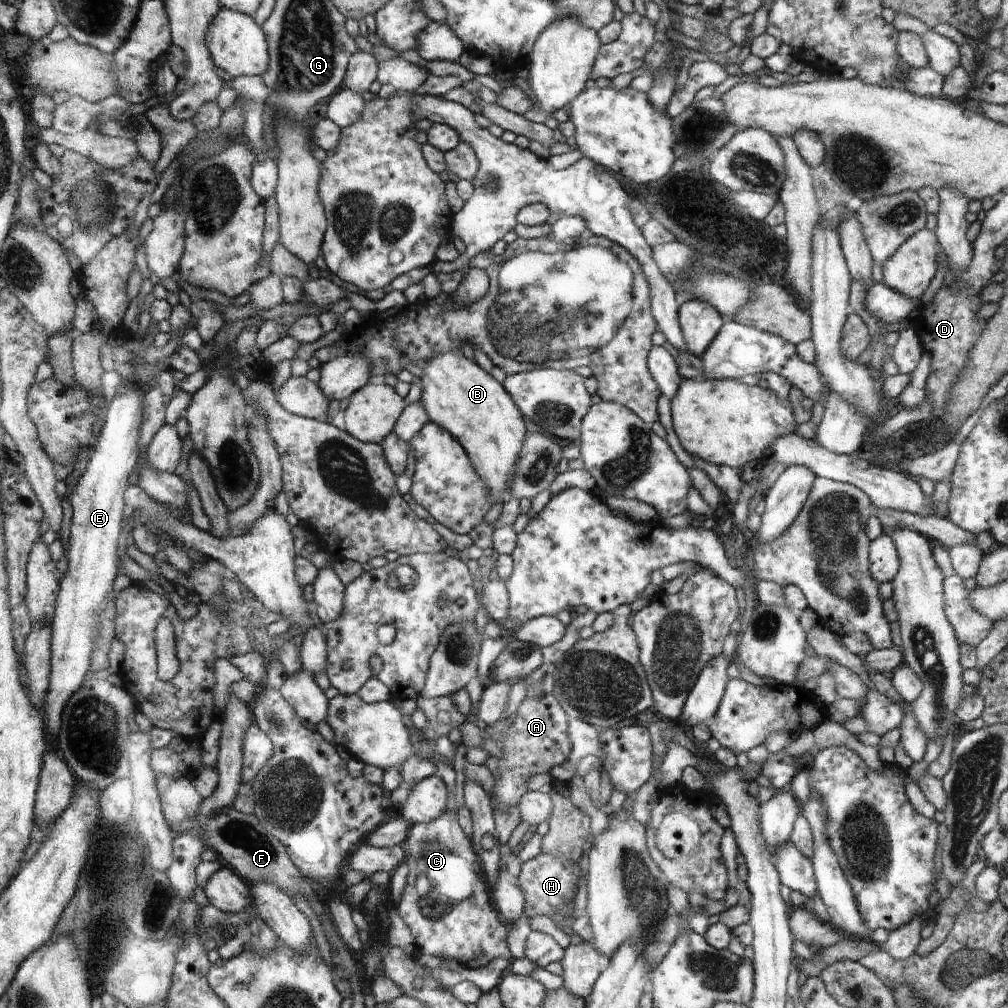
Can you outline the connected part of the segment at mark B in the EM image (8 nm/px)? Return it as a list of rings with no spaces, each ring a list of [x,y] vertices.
[[[464,349],[438,355],[432,361],[421,366],[424,369],[424,376],[418,378],[423,384],[423,394],[420,401],[425,406],[429,420],[436,423],[440,428],[446,429],[464,446],[473,467],[477,469],[477,473],[489,491],[492,505],[497,502],[504,504],[512,497],[510,490],[513,474],[516,472],[516,465],[530,424],[504,385],[496,381],[476,362],[472,362],[472,358],[468,360],[464,354]]]

